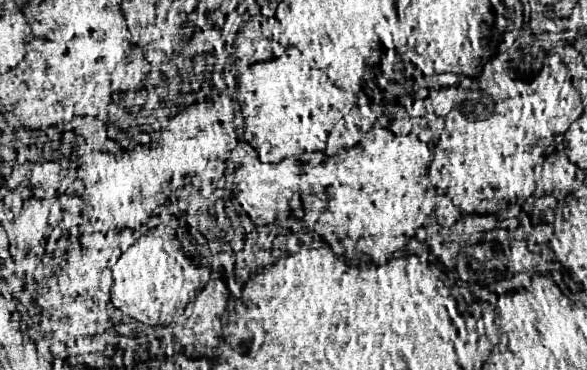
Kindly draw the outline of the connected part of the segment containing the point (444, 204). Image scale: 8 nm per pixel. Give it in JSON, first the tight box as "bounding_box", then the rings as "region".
{"bounding_box":[435,197,461,227],"region":[[[439,197],[437,199],[437,205],[435,205],[435,213],[437,213],[437,219],[445,225],[445,227],[453,227],[459,219],[461,219],[461,213],[455,205],[451,205],[451,201],[447,197]]]}

